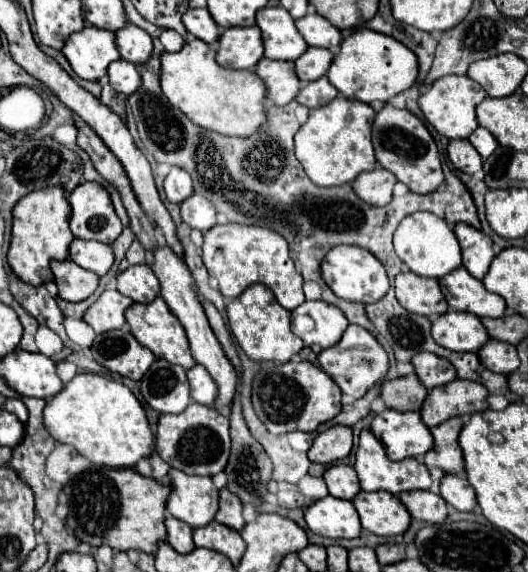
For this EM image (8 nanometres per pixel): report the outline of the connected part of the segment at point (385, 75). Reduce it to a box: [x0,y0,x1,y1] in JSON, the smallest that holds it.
[327,28,417,104]

